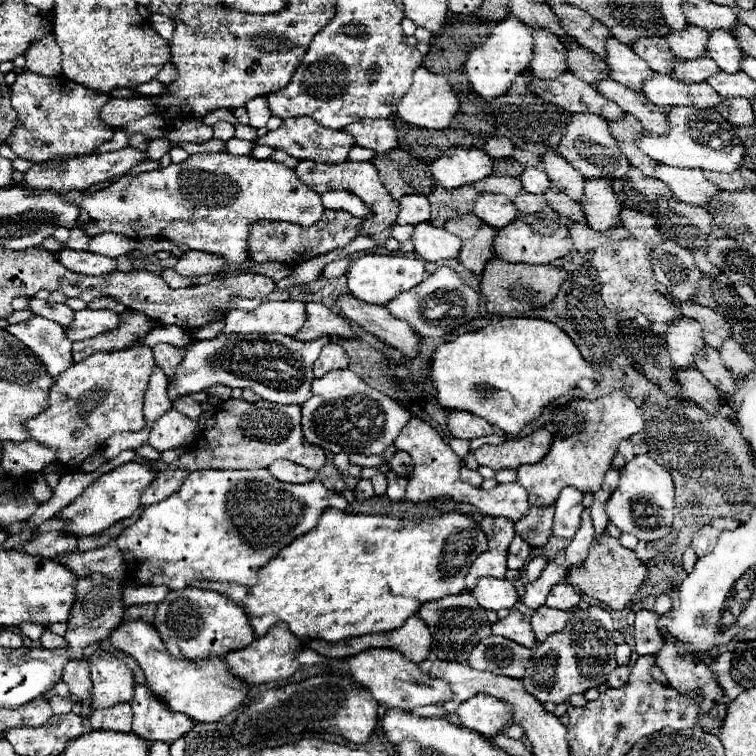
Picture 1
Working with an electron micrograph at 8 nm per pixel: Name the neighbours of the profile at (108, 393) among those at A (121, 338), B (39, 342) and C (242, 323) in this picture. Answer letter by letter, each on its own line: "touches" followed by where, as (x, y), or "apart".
A: touches (100, 352)
B: touches (63, 371)
C: apart

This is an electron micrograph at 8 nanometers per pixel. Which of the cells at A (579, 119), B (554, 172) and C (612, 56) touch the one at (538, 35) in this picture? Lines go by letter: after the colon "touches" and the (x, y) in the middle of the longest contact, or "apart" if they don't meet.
A: apart
B: apart
C: apart

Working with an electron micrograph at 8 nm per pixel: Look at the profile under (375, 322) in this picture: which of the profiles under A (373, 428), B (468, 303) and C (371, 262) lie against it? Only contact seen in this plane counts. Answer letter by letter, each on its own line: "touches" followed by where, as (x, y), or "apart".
A: apart
B: touches (402, 320)
C: touches (364, 300)

